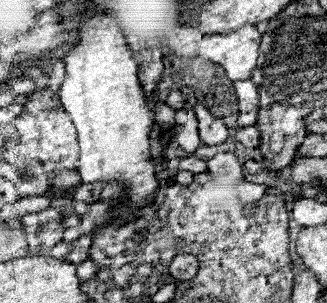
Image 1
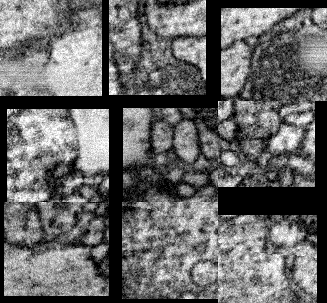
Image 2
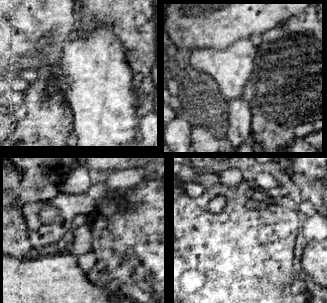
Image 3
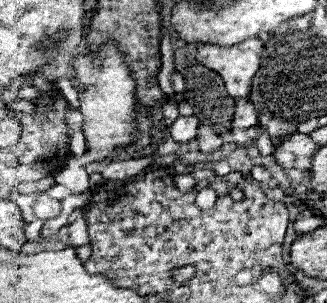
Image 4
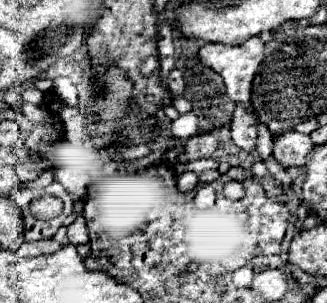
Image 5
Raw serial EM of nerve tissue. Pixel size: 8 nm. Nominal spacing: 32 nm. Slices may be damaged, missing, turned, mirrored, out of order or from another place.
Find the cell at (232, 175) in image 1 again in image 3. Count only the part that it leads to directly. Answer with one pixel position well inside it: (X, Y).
(230, 178)

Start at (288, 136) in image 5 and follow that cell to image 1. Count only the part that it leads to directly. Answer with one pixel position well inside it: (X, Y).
(315, 146)

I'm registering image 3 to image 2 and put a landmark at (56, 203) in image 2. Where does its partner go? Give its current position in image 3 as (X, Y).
(45, 214)

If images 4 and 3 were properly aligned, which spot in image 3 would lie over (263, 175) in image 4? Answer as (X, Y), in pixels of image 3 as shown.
(273, 181)

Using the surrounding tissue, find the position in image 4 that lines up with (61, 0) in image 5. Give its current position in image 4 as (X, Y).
(61, 0)

